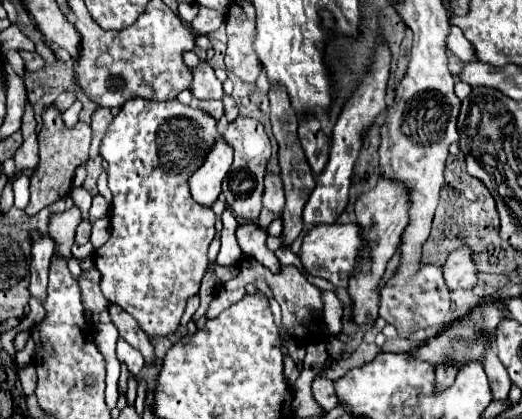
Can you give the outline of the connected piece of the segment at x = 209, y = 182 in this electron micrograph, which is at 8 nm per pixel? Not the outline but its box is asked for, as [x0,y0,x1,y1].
[189,137,233,207]

